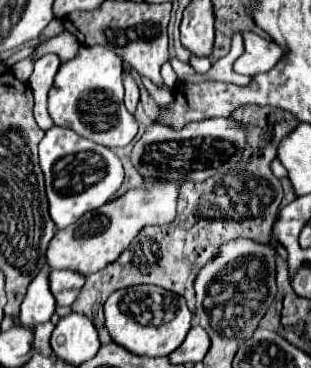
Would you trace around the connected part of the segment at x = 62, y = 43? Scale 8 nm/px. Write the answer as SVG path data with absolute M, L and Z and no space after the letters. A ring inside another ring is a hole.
M64 31L64 33L60 33L58 37L52 37L52 39L48 39L46 43L42 43L40 47L36 47L30 57L32 57L32 59L40 59L40 57L46 55L46 53L56 53L56 55L60 57L60 61L64 63L64 61L68 61L68 59L72 59L72 57L76 55L78 45L80 45L80 43L76 41L76 37L74 37L72 33L68 33L68 31Z

